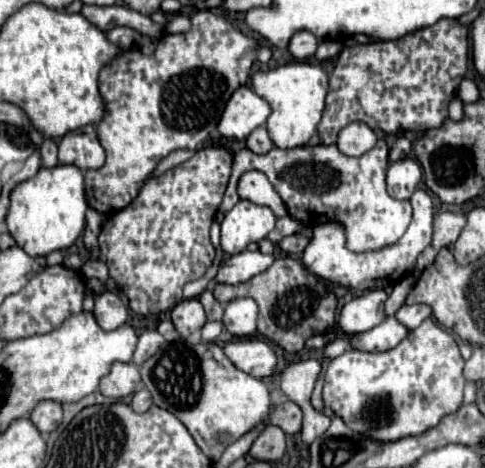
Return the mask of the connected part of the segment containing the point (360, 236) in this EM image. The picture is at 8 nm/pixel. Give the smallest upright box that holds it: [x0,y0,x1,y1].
[219,139,411,253]

